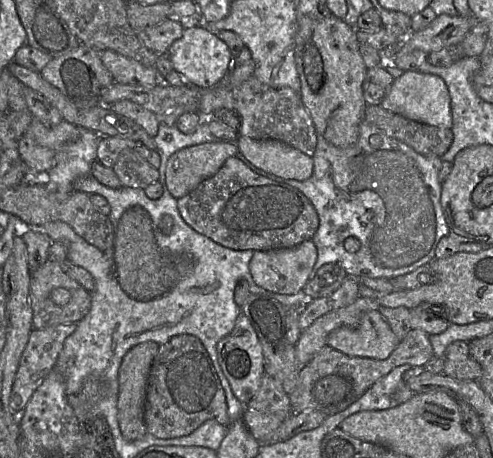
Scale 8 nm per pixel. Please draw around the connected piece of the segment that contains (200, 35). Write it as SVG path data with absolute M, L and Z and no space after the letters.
M206 27L185 28L182 36L171 45L167 55L186 82L198 88L211 88L219 84L231 71L232 54L228 46L216 32Z

